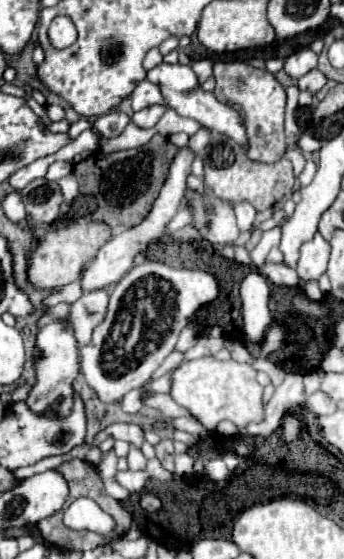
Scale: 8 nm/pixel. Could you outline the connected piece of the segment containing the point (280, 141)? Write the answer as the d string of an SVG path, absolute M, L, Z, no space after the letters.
M214 62L214 78L216 88L214 96L232 108L236 108L244 120L246 136L248 136L248 158L256 162L278 162L286 148L284 136L284 108L286 108L286 90L274 78L274 74L266 70L258 70L246 62Z

